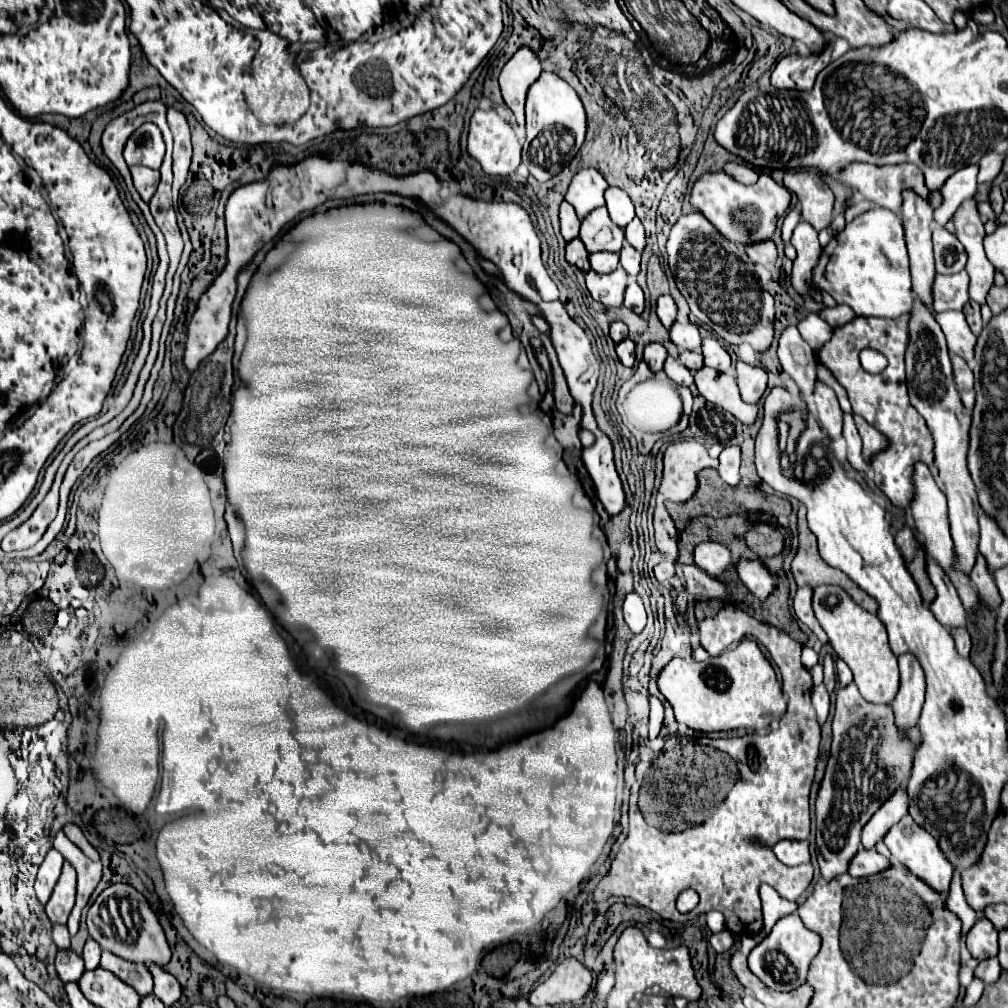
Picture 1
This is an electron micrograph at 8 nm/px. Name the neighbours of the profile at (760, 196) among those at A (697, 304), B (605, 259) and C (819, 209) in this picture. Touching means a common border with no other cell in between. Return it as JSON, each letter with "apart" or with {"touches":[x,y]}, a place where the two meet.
{"A":{"touches":[717,230]},"B":"apart","C":{"touches":[787,188]}}

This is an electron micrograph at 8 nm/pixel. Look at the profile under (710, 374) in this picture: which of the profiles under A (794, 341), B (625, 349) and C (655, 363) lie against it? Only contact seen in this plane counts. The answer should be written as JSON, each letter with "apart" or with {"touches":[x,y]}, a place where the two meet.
{"A":"apart","B":"apart","C":"apart"}

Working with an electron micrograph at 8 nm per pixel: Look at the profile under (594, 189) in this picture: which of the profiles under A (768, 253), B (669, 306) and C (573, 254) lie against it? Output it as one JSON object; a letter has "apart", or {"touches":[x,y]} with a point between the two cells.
{"A":"apart","B":"apart","C":"apart"}

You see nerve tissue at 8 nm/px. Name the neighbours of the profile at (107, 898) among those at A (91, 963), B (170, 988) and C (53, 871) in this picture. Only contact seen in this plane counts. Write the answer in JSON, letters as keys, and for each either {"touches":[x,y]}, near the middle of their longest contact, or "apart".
{"A":{"touches":[96,942]},"B":{"touches":[156,964]},"C":"apart"}

